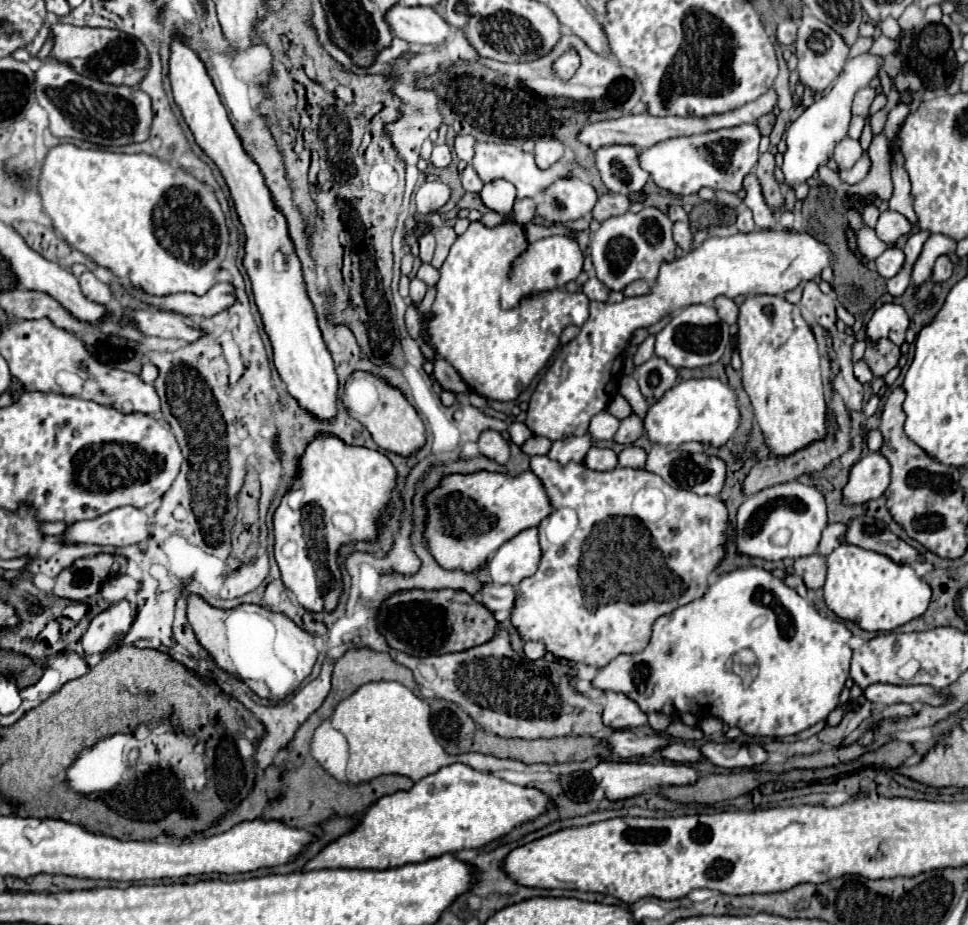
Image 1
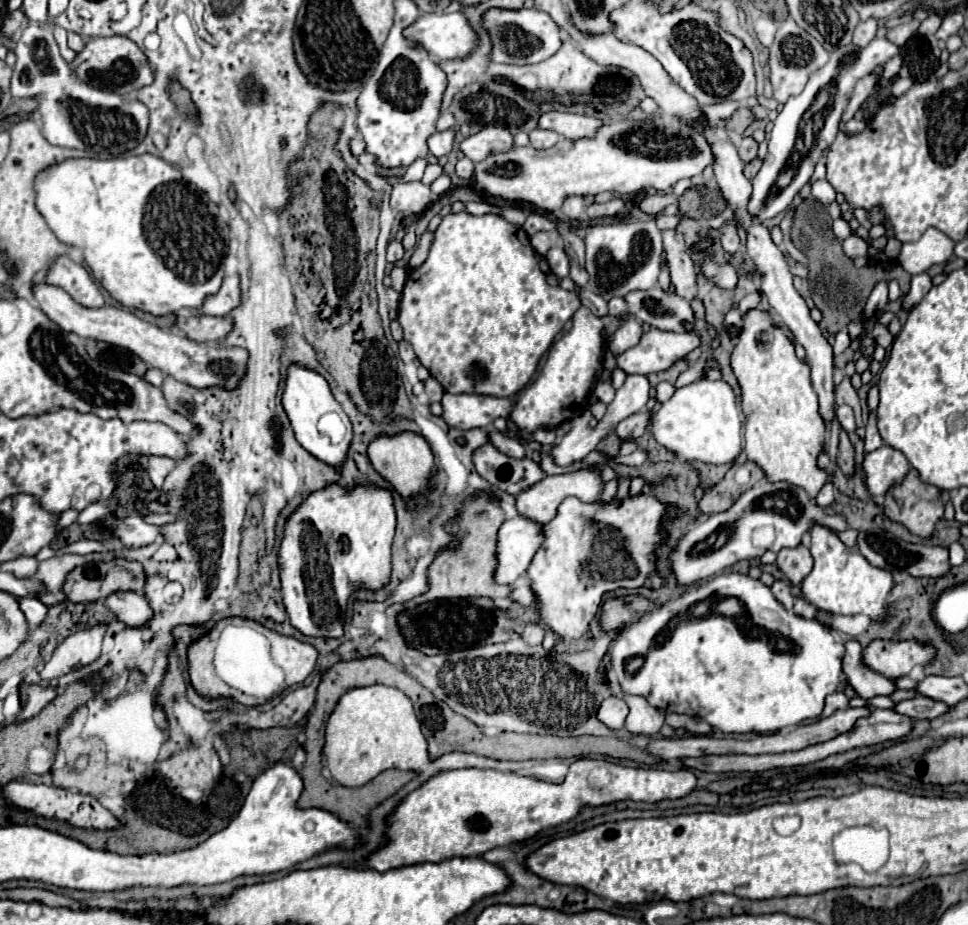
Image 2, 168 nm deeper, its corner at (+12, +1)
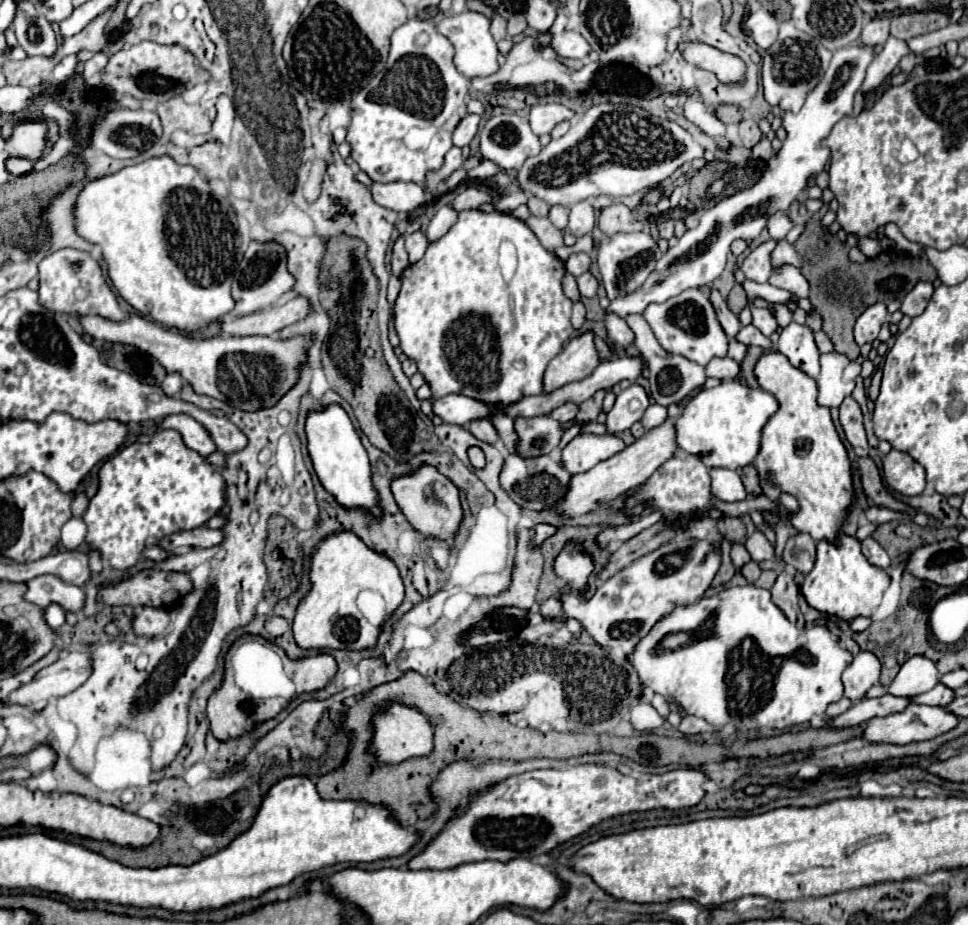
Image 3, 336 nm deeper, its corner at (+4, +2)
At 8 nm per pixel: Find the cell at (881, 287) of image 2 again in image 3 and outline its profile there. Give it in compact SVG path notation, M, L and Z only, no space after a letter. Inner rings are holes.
M877 302L873 306L869 306L855 322L855 342L859 346L863 346L865 342L873 342L879 334L879 328L883 322L887 322L889 314L883 302Z

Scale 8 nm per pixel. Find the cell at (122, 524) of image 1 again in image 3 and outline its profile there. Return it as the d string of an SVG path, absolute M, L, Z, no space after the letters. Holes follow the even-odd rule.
M201 528L201 530L191 530L185 534L171 534L161 542L161 548L173 552L179 546L197 546L197 548L211 548L215 544L221 544L225 538L223 530L211 530L211 528Z

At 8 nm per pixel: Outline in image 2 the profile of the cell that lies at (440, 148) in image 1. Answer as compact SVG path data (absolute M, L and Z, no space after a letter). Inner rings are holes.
M447 129L447 131L443 131L443 133L433 133L433 135L429 137L429 141L427 141L429 153L431 153L433 157L443 157L443 155L447 155L447 153L451 151L451 147L453 147L453 137L455 137L453 129Z

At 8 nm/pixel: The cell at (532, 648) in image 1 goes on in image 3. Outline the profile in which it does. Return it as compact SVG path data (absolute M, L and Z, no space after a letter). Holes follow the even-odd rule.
M551 596L541 604L541 614L547 616L547 618L557 618L557 616L561 616L561 608L563 608L561 598Z

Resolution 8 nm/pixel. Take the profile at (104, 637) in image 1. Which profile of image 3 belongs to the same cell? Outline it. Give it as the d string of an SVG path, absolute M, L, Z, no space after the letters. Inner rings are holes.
M71 652L67 658L61 658L55 664L39 670L29 684L13 690L7 702L39 710L41 704L47 704L47 700L67 696L75 688L79 688L85 682L85 678L89 678L89 670L89 654Z

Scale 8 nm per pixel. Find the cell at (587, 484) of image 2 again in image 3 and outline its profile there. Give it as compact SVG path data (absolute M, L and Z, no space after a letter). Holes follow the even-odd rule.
M667 418L661 426L651 428L647 434L637 438L631 446L627 446L623 452L599 462L587 472L573 474L571 484L569 484L569 494L561 502L561 514L565 516L583 516L591 510L595 510L603 502L611 502L613 498L625 494L627 490L643 484L649 474L653 474L663 462L667 462L677 450L675 442L675 424L671 418Z

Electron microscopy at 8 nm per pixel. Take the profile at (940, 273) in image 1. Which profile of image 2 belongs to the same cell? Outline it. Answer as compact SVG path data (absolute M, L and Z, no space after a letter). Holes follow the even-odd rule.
M919 273L919 275L915 275L915 277L911 279L911 289L909 289L909 293L905 295L905 307L911 307L911 305L919 303L919 301L929 293L931 287L933 287L933 283L931 283L929 273Z

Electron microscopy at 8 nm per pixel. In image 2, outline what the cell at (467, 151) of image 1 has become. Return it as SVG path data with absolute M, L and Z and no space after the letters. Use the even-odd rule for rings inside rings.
M483 127L477 135L461 141L459 149L471 161L481 161L489 153L501 153L513 147L513 135L505 127Z

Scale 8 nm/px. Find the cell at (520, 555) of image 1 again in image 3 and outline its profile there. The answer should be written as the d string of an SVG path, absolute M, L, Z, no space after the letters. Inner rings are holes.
M539 524L539 526L535 526L535 546L539 548L545 538L549 538L549 536L555 534L555 530L557 528L551 526L551 524Z

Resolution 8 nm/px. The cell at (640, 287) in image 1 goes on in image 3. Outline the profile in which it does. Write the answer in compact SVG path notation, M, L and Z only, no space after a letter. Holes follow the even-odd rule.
M685 290L669 302L647 306L643 318L649 322L659 344L671 354L685 356L687 360L697 362L701 366L707 366L711 358L727 356L727 336L721 330L709 296L703 290Z

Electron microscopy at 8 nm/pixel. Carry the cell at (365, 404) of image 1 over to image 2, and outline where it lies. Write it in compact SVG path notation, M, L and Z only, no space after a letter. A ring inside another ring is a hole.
M401 431L395 435L377 435L369 447L367 447L367 457L371 459L373 467L385 477L385 481L397 491L401 493L407 501L425 491L427 489L427 477L435 473L435 465L433 465L433 453L427 445L427 441L413 433L413 431Z

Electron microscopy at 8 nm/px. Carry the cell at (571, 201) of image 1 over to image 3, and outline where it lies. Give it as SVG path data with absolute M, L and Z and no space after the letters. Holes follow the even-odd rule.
M587 200L571 206L571 214L569 214L569 224L567 224L567 232L573 234L575 238L581 238L585 234L589 234L595 226L595 216L593 216L593 208Z

